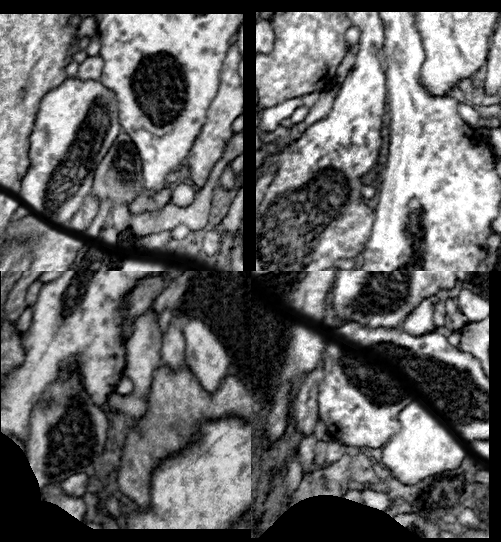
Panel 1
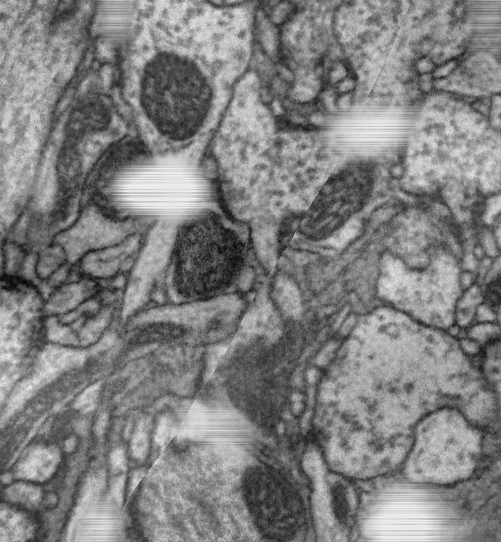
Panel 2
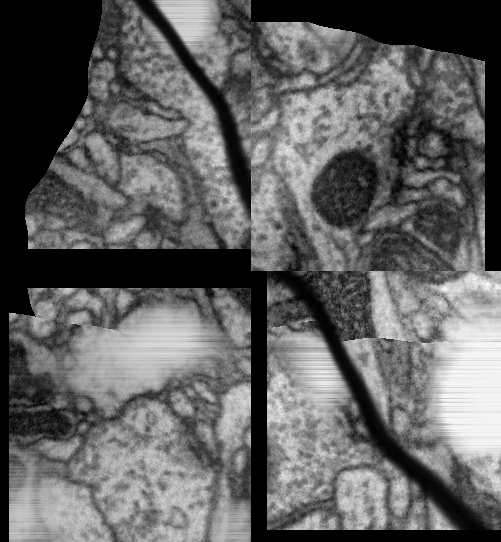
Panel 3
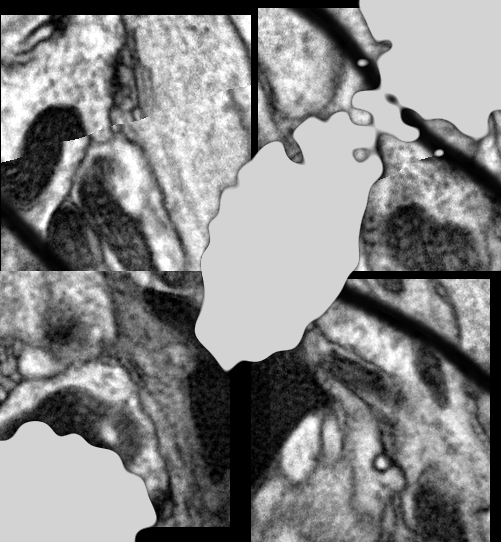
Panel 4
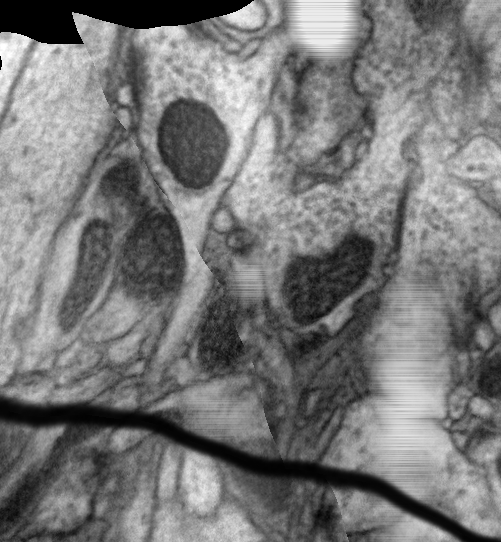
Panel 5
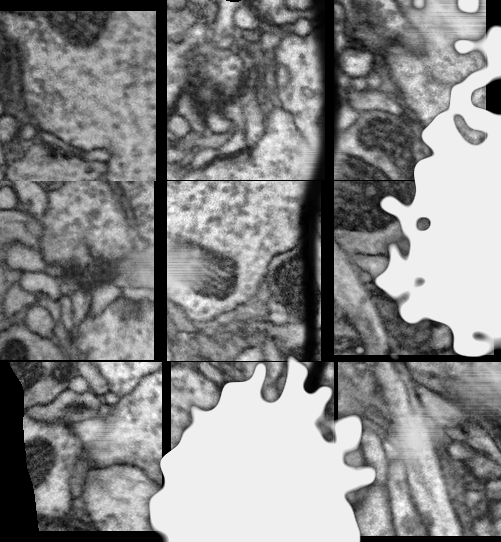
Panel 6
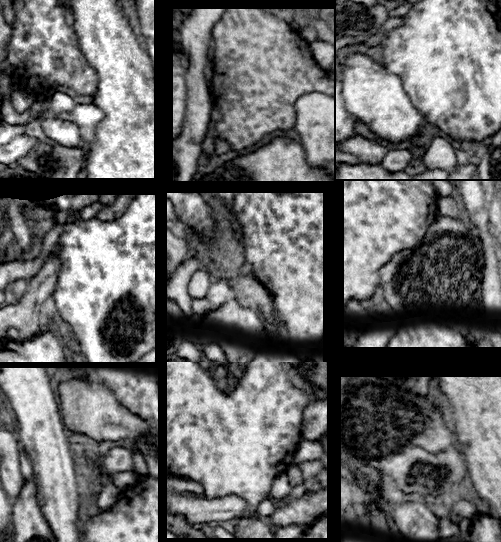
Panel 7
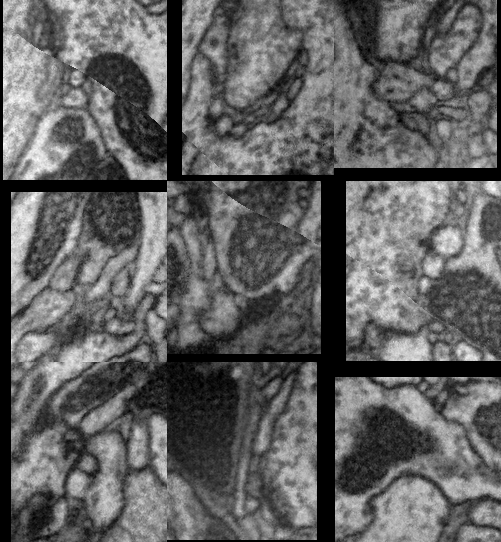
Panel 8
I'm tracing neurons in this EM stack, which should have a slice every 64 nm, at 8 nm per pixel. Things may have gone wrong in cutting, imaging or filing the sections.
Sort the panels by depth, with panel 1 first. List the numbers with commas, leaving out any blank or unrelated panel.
1, 4, 8, 5, 2, 6, 3, 7

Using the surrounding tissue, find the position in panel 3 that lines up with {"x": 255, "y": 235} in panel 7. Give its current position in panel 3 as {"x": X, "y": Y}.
{"x": 213, "y": 191}

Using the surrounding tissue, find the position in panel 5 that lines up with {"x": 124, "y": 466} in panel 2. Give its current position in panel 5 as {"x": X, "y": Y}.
{"x": 149, "y": 515}

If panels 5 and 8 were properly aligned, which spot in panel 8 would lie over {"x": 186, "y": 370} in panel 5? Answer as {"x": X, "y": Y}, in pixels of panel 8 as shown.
{"x": 154, "y": 322}

